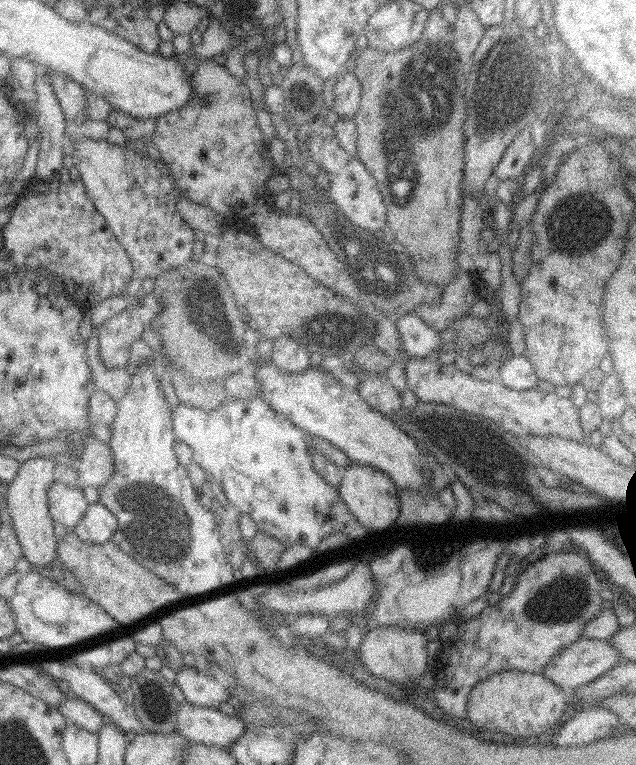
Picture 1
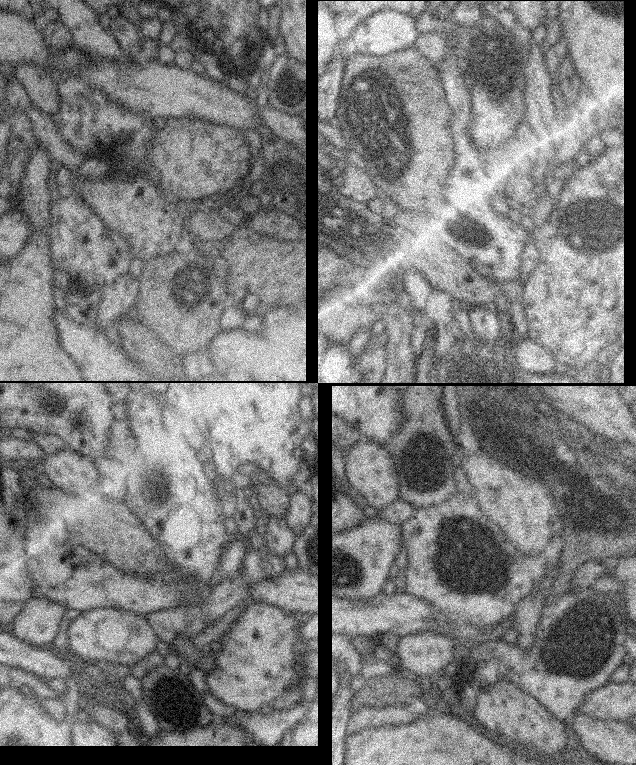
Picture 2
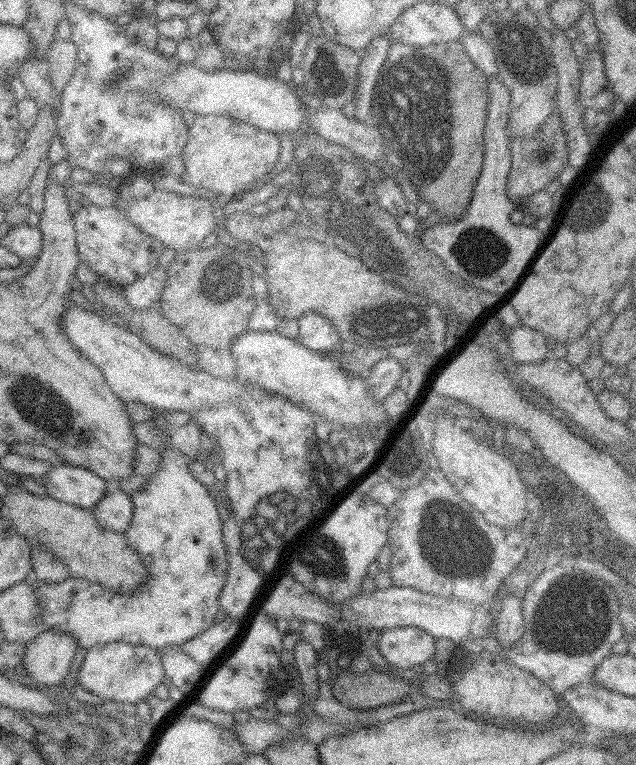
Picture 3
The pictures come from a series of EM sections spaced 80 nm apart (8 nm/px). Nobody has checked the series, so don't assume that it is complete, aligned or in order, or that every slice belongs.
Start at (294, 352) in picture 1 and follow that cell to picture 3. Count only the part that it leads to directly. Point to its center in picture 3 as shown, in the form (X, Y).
(318, 334)

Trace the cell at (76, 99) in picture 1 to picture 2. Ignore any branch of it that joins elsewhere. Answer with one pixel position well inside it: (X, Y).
(41, 86)

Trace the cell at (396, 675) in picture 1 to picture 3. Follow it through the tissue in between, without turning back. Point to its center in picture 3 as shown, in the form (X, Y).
(405, 647)

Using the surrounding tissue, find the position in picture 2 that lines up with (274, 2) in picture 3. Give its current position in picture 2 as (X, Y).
(246, 13)

